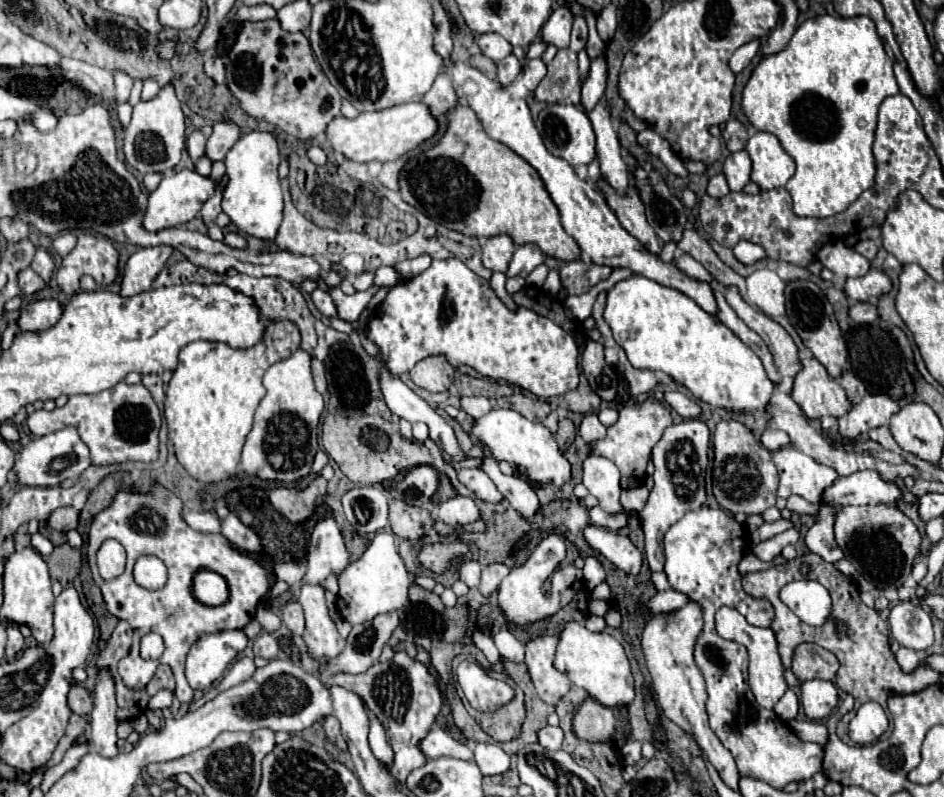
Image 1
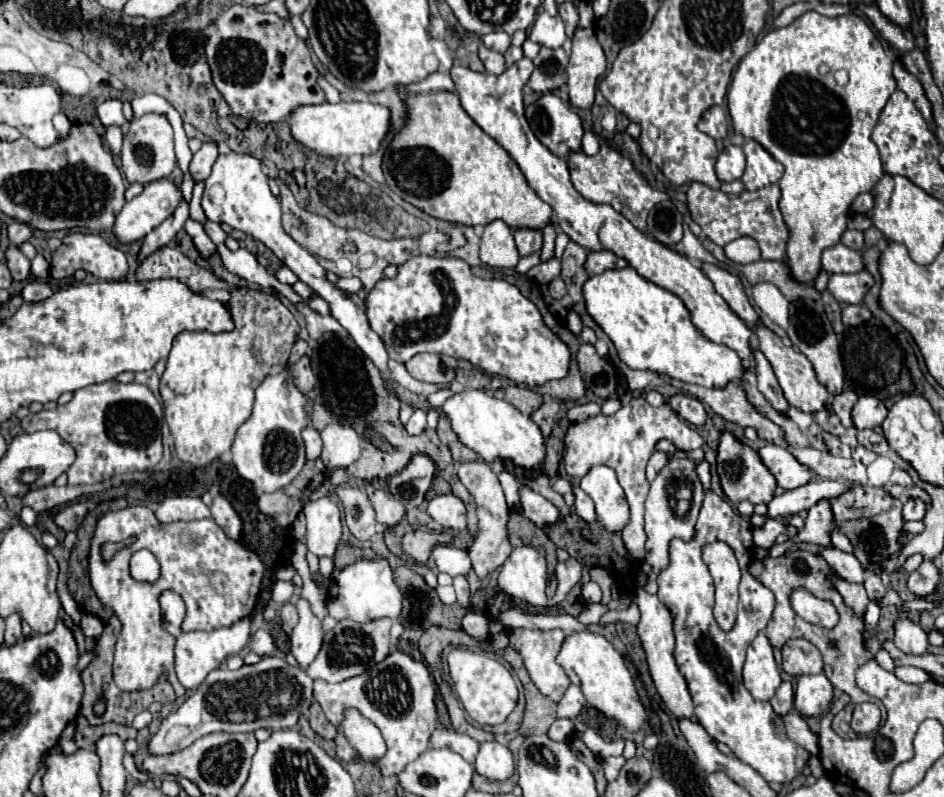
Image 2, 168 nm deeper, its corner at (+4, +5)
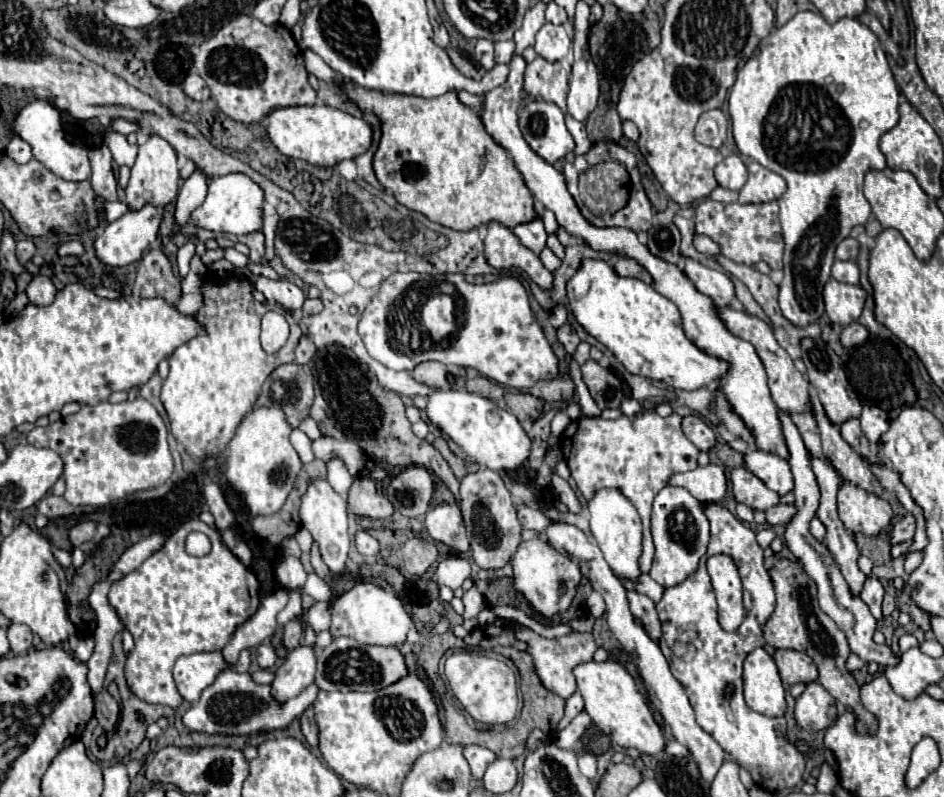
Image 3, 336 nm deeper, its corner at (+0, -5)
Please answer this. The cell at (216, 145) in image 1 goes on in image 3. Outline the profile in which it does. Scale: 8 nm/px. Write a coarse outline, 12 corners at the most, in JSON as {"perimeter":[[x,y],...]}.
{"perimeter":[[194,170],[176,198],[176,228],[190,214],[208,192],[208,176]]}

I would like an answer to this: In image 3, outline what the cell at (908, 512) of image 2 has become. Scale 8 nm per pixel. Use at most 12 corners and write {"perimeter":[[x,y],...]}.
{"perimeter":[[912,514],[892,524],[892,544],[914,536],[916,520]]}

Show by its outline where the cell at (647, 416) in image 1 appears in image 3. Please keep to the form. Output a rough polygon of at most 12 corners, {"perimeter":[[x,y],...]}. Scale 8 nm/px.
{"perimeter":[[678,414],[572,420],[560,438],[586,500],[618,488],[644,524],[650,510],[700,450]]}

